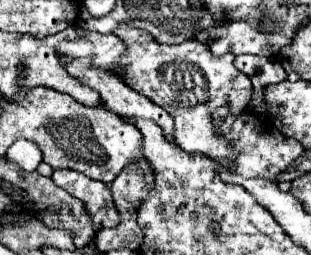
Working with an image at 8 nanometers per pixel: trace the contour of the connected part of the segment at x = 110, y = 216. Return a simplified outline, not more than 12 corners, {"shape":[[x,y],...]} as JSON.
{"shape":[[56,169],[52,181],[82,199],[96,233],[116,227],[112,191],[72,169]]}

